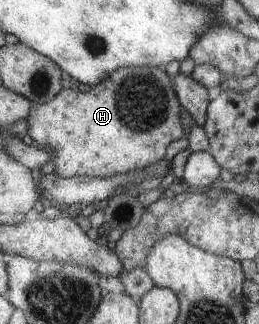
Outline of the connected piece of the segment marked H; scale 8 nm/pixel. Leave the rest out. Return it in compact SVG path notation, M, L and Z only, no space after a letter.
M123 67L83 91L63 88L49 102L31 103L30 116L25 118L28 126L26 134L37 144L55 150L57 164L53 172L62 177L83 175L105 178L114 173L142 169L163 159L167 144L183 138L185 134L179 122L181 106L175 98L175 91L171 78L163 72L163 68Z

